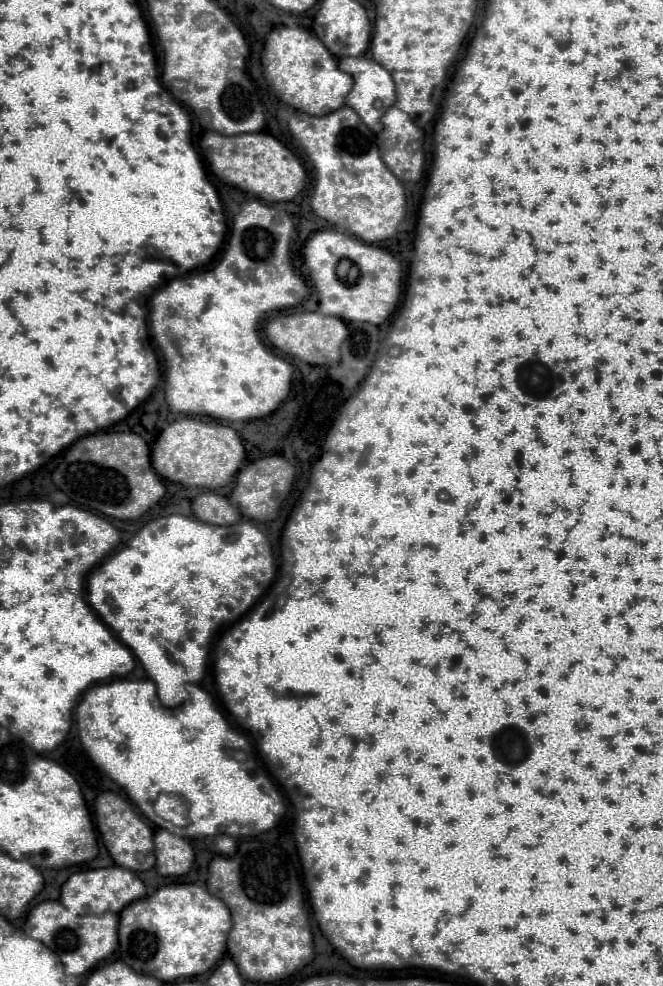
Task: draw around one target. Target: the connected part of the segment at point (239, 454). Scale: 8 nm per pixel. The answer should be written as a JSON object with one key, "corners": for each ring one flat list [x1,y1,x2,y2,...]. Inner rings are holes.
{"corners":[[182,417,170,423,154,443,152,467,164,479,170,479,188,487,218,489,228,485,238,473,244,461,244,445,238,433,218,421,206,421,200,417]]}

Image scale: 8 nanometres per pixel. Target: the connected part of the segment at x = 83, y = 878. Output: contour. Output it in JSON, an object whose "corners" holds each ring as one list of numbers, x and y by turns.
{"corners":[[112,865,112,867,72,873,66,879,66,883,62,885,60,903,64,907,68,907,72,913,78,913,78,915,102,915,106,911,120,913,128,903,132,903,132,901,136,901,144,895,146,895,146,885,142,883,142,879,134,871]]}

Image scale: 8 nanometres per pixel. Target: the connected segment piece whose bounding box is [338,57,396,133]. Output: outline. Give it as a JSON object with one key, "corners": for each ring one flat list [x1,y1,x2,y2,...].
{"corners":[[342,57,338,65,354,79,354,87,346,99,348,105,374,133,378,133,382,129,380,117,396,99,392,75,368,57]]}

